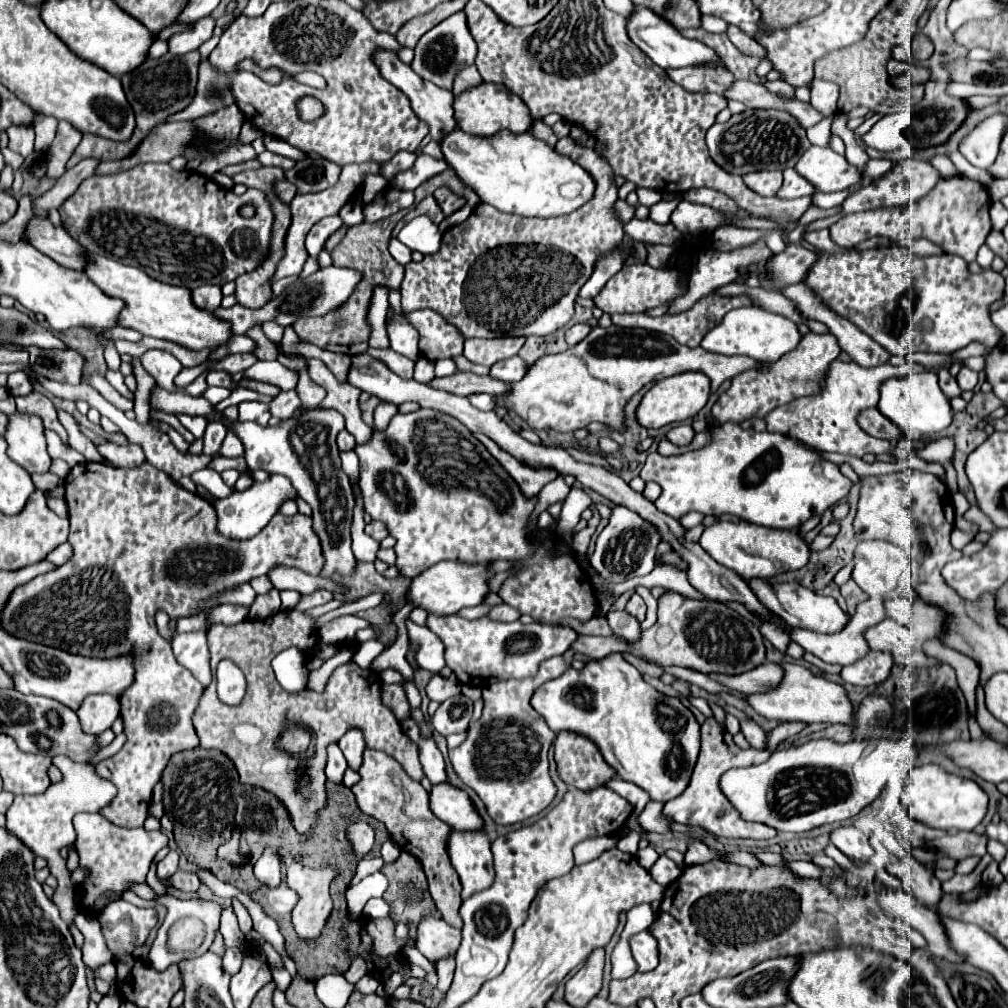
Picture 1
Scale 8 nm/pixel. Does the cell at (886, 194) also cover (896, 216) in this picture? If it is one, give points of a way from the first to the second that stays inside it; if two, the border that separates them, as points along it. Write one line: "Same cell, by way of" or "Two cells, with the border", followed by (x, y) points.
Two cells, with the border (852, 214), (881, 207), (905, 206), (912, 202), (918, 202), (919, 199), (924, 198), (929, 192)

